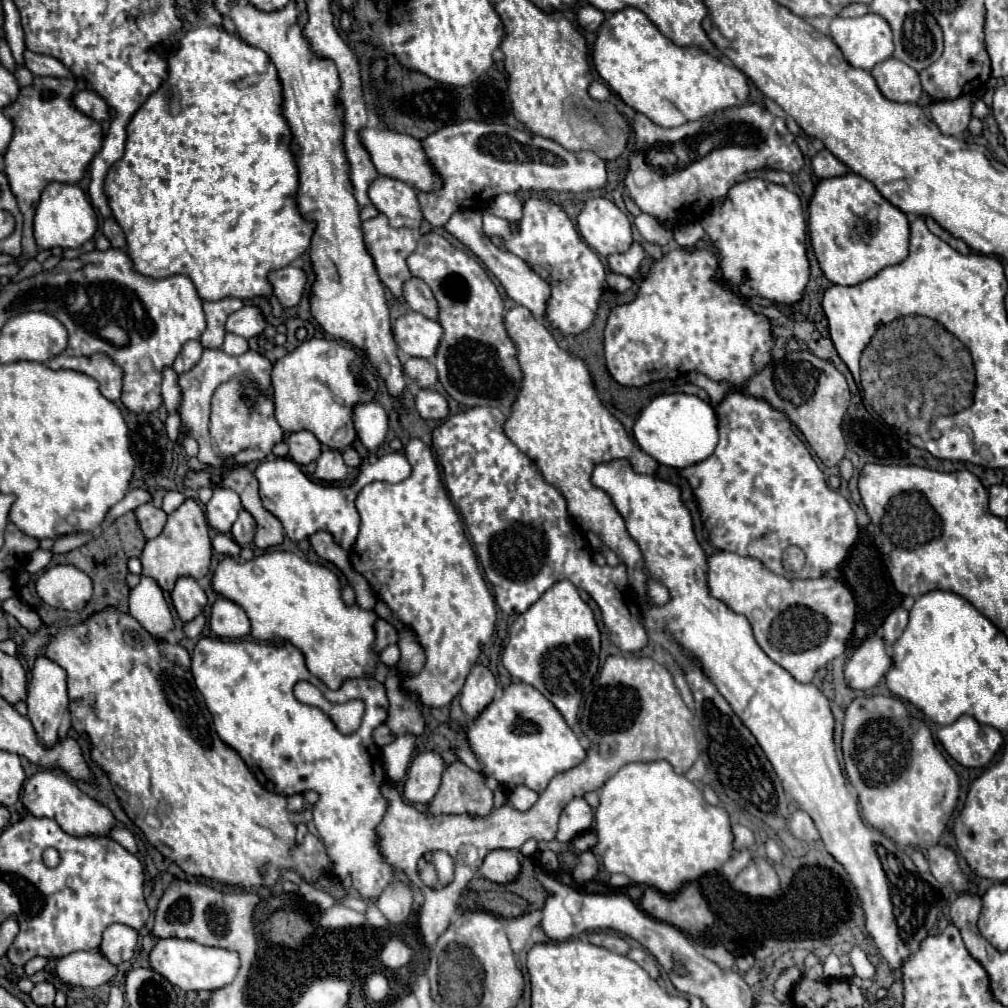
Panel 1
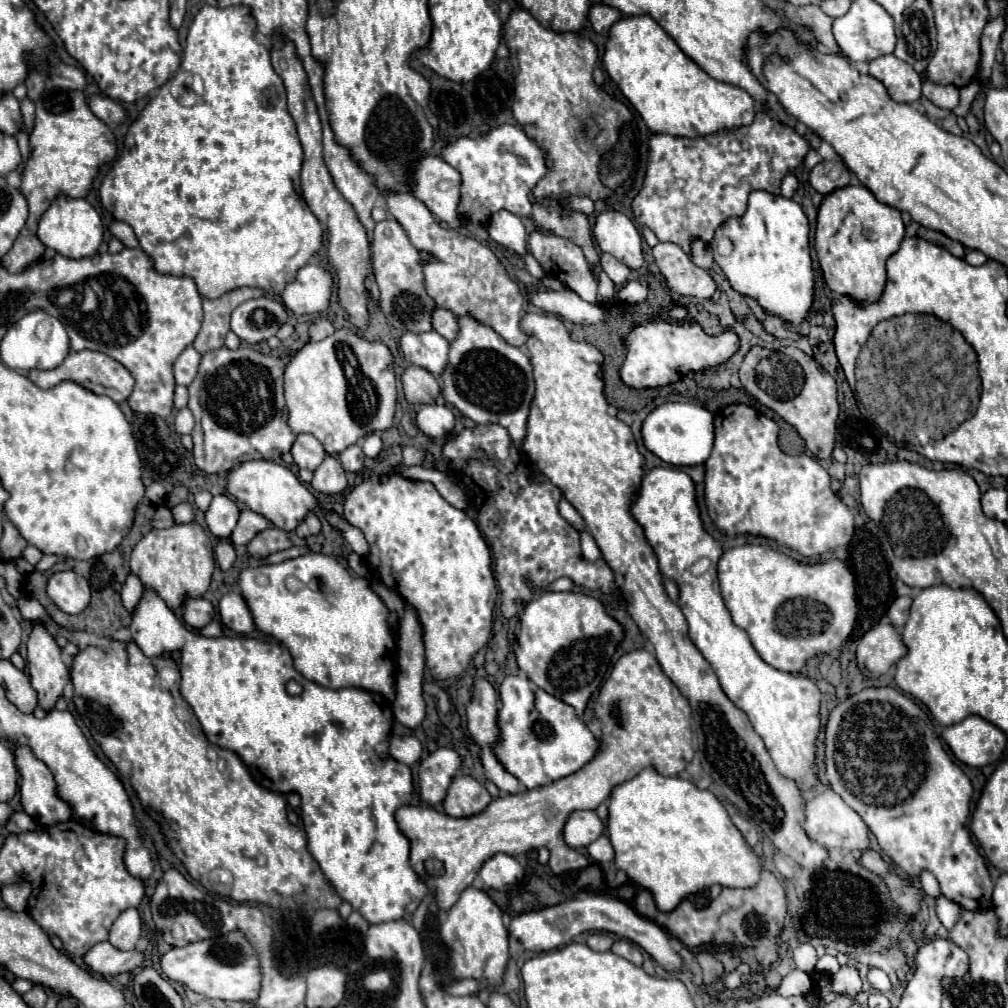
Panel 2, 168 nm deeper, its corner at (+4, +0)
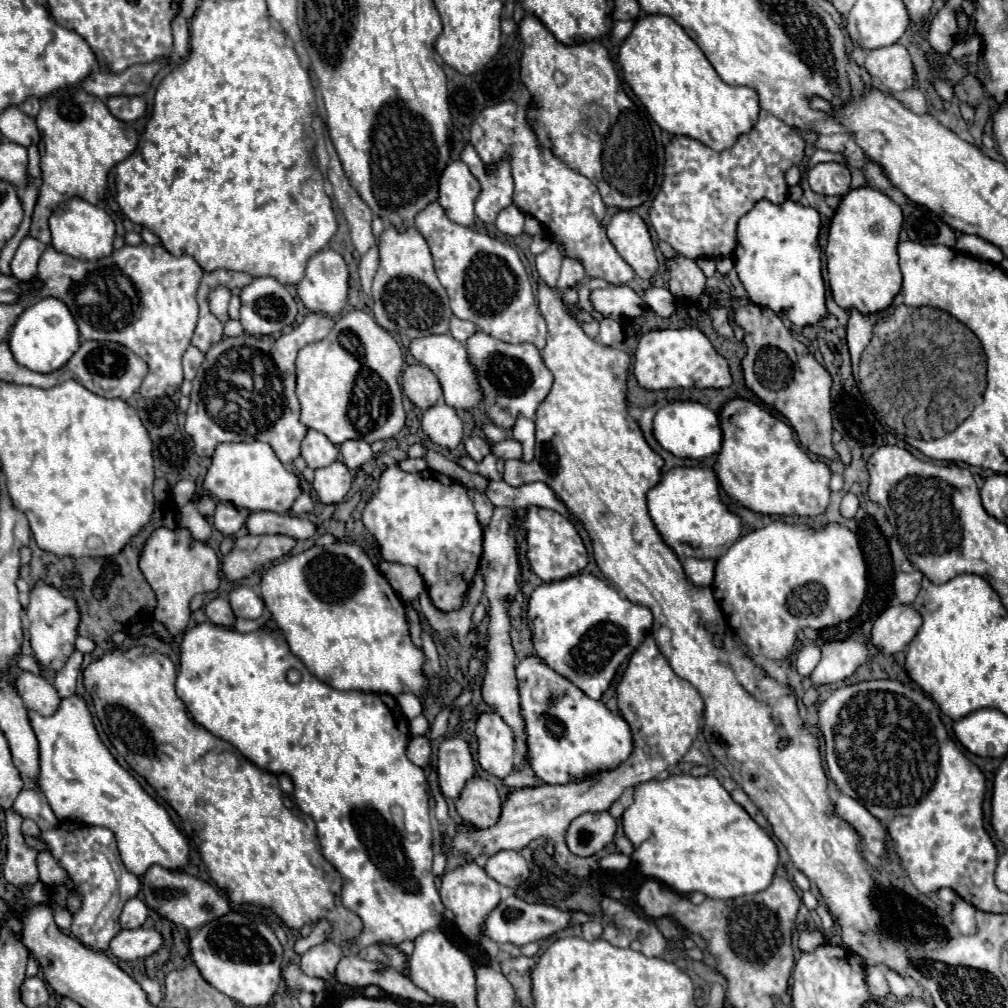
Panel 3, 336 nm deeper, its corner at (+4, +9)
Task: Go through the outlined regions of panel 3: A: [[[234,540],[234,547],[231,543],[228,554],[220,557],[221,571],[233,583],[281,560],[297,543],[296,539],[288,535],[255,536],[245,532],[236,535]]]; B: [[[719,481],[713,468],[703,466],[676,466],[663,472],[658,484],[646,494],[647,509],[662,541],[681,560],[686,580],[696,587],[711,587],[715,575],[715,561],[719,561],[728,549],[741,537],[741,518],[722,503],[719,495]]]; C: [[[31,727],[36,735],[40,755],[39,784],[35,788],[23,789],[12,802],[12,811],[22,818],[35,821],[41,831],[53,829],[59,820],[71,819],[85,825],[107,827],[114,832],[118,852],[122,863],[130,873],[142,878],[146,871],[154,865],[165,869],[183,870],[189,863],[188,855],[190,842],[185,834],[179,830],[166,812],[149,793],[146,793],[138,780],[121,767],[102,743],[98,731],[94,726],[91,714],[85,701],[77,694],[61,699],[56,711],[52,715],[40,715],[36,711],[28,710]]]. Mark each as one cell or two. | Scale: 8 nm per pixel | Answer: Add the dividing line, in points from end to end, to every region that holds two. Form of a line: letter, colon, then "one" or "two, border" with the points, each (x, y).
A: one
B: two, border (681, 560), (694, 556), (714, 562)
C: two, border (37, 788), (45, 798), (50, 809), (59, 819)

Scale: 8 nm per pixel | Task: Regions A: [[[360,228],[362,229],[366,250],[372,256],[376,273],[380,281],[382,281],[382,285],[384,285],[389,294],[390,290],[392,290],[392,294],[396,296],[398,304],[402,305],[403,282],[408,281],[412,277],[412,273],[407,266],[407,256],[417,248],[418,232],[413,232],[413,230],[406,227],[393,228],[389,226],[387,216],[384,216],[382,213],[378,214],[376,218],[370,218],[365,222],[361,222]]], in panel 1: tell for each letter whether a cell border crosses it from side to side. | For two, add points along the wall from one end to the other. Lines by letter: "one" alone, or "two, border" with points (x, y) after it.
A: one

